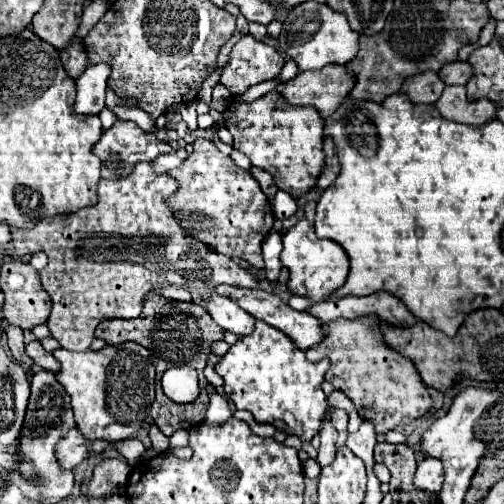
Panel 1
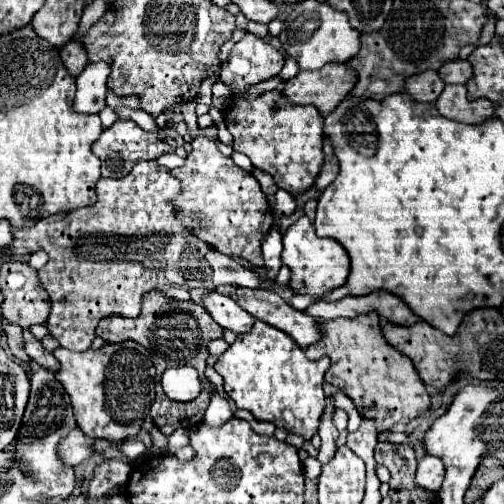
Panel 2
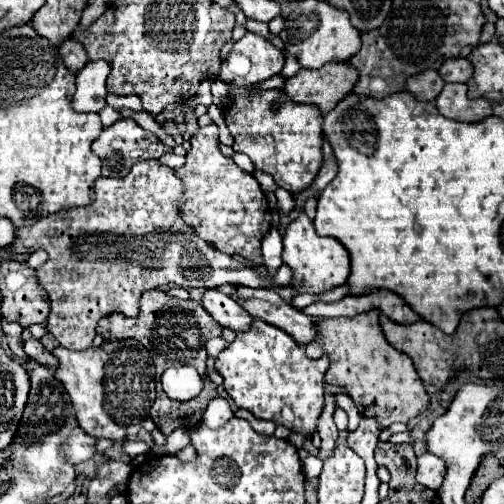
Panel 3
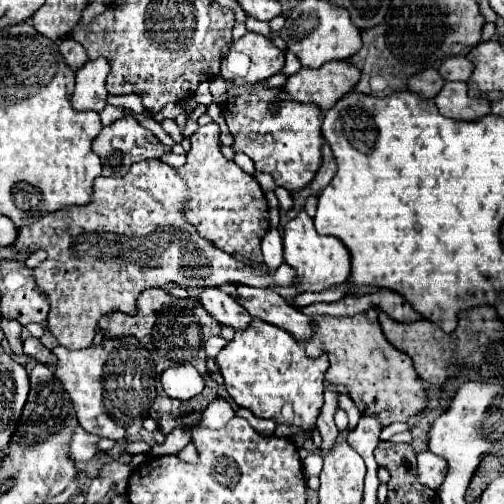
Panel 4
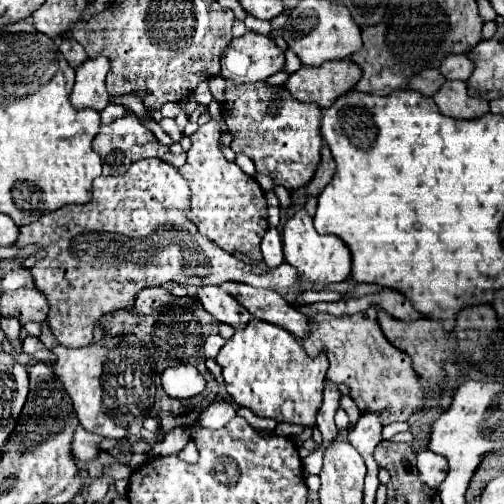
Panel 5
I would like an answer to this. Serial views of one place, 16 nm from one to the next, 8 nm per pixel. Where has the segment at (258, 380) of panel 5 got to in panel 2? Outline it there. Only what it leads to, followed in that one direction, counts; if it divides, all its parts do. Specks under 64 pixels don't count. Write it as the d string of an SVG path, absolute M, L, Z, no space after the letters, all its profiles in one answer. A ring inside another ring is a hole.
M256 320L252 332L236 336L236 342L218 356L214 370L224 378L224 390L238 408L250 410L258 420L274 422L310 440L318 432L318 420L326 406L322 382L328 366L328 358L320 362L308 360L304 350L288 334ZM284 408L292 412L288 422L282 416Z

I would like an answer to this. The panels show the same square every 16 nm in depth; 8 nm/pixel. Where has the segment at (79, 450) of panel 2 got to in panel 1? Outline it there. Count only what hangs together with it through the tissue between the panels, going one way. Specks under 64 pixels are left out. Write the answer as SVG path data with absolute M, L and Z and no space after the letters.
M72 428L72 432L68 432L68 436L58 444L60 464L64 464L64 468L78 466L82 460L90 458L90 446L92 440L88 440L78 428Z

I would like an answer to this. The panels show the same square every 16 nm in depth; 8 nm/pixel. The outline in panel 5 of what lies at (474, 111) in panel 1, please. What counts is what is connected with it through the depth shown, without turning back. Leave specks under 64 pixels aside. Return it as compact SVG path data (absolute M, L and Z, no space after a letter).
M446 80L440 92L436 92L436 96L432 98L438 104L440 112L444 112L444 116L476 118L488 112L488 102L468 96L466 84L462 80Z

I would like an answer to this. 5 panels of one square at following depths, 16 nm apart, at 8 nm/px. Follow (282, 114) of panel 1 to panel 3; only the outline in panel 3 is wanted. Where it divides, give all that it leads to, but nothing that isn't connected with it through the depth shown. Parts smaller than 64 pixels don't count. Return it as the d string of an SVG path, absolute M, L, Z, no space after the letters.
M228 84L228 104L222 110L224 120L228 124L230 134L234 136L234 152L246 154L256 170L270 174L280 188L286 188L288 192L300 192L312 184L320 164L322 164L322 114L314 104L298 104L288 100L284 90L256 90L256 86L246 86L246 88L236 88Z

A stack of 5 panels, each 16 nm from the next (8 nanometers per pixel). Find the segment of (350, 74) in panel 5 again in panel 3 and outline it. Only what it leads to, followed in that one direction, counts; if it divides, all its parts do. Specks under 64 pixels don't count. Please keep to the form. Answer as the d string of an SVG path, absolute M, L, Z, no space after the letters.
M328 62L320 70L302 68L286 80L286 94L300 104L316 104L322 114L344 98L358 82L360 72L348 62Z

